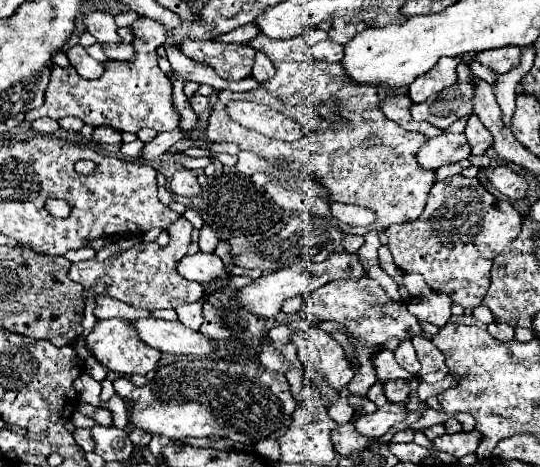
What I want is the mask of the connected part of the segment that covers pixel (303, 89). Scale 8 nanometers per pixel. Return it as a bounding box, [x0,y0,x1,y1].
[207,33,435,235]

